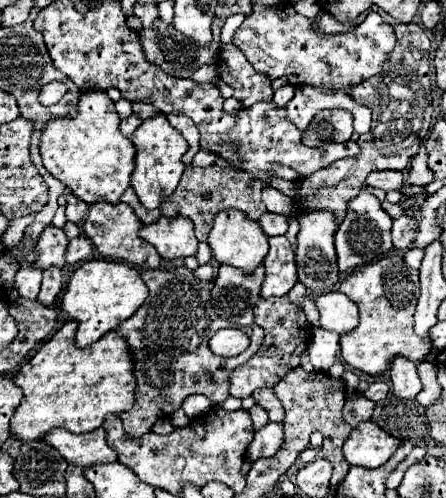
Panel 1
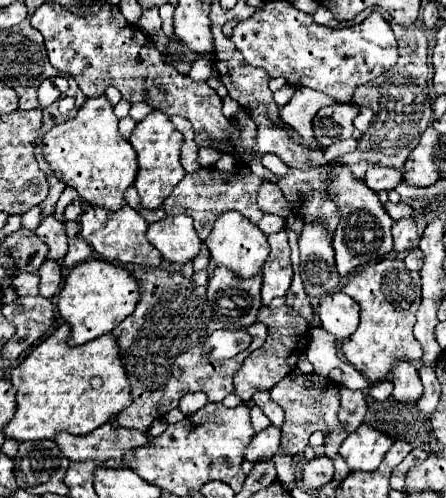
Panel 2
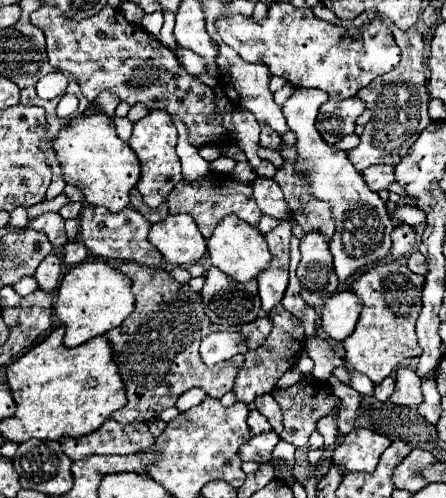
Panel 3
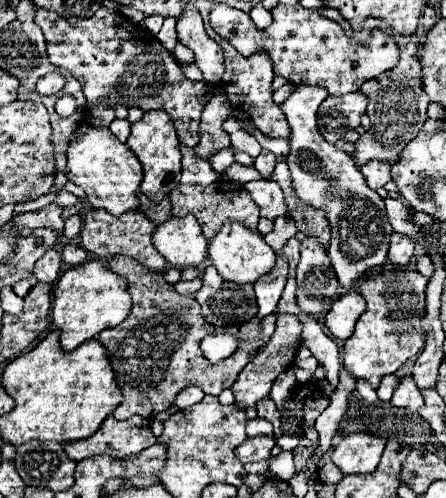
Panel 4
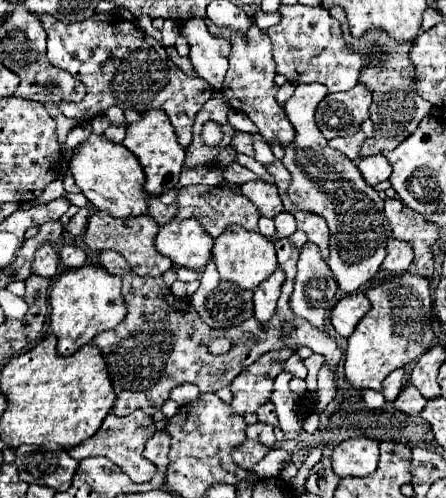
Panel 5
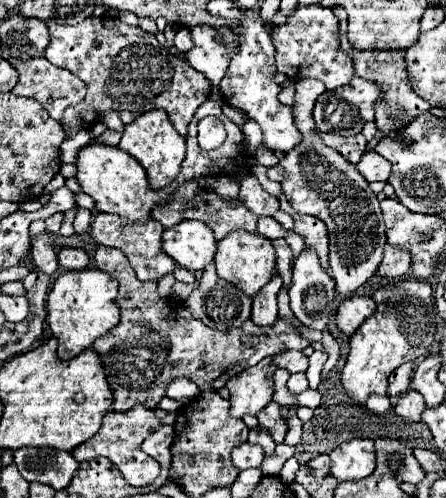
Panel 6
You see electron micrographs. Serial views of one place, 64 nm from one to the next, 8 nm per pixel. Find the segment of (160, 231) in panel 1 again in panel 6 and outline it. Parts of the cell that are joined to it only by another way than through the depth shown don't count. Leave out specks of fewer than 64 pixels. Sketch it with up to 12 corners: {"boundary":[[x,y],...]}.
{"boundary":[[202,220],[164,230],[164,252],[186,270],[204,270],[216,238]]}

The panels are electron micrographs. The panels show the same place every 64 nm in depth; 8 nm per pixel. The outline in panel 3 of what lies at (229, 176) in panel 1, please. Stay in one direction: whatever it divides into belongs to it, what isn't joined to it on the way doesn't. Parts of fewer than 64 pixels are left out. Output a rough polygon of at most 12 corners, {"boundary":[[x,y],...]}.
{"boundary":[[228,174],[176,184],[170,214],[190,214],[204,238],[236,214],[258,226],[250,184]]}

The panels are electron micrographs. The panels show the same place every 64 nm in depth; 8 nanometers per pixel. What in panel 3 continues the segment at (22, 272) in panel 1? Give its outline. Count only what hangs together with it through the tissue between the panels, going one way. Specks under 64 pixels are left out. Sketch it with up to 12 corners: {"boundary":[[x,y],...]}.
{"boundary":[[34,278],[18,280],[14,288],[20,296],[26,296],[38,288]]}

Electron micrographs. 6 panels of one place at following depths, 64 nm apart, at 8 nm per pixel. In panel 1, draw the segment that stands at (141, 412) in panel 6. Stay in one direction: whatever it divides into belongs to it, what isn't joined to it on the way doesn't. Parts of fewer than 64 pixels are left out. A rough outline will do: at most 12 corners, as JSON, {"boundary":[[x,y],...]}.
{"boundary":[[56,428],[44,440],[76,466],[118,460],[104,428],[72,434]]}

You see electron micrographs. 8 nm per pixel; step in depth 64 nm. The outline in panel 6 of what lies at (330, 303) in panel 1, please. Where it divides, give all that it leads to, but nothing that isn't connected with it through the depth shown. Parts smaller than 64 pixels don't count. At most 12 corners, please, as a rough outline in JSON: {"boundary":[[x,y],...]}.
{"boundary":[[352,296],[338,306],[336,324],[352,336],[376,312],[370,296]]}

